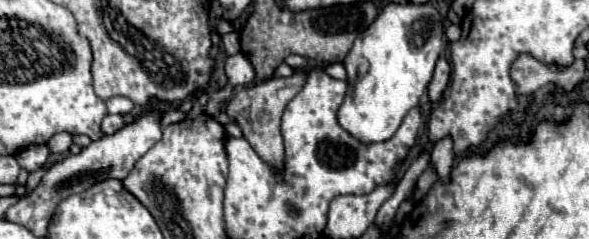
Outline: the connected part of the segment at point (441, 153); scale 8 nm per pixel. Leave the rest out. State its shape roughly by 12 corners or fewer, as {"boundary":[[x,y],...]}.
{"boundary":[[450,136],[438,140],[430,160],[440,180],[450,180],[454,150]]}

